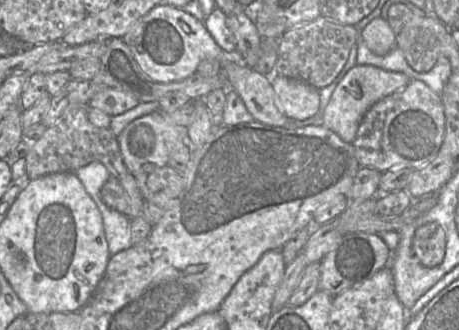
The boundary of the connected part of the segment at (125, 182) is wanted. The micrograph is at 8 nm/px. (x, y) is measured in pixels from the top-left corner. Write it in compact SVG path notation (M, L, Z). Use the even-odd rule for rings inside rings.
M69 105L59 120L49 126L25 157L28 180L49 174L75 172L91 162L101 162L111 176L118 179L128 202L128 217L141 214L144 198L133 174L127 169L119 148L117 137L110 128L99 128L88 120L88 105Z

